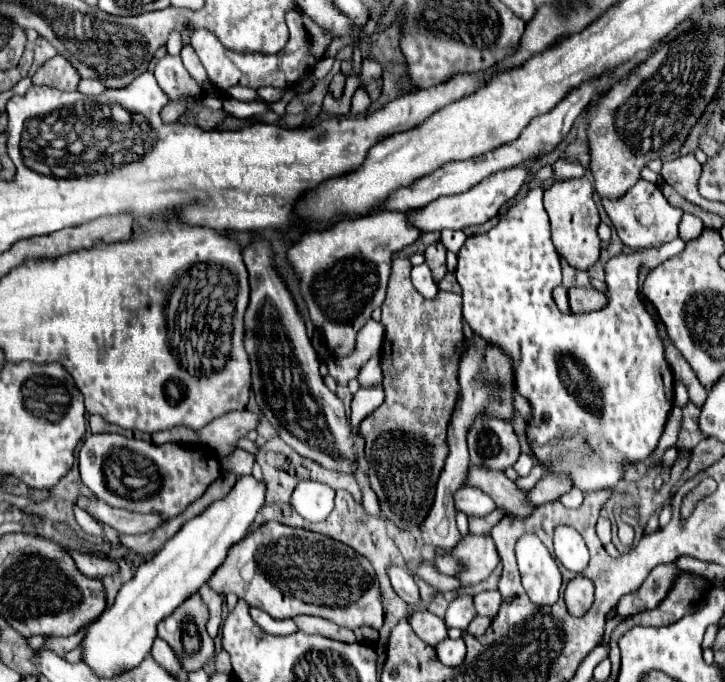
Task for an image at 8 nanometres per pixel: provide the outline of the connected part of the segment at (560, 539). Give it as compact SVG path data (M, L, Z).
M556 530L554 532L554 548L560 564L572 572L582 572L588 566L588 548L582 536L572 530Z

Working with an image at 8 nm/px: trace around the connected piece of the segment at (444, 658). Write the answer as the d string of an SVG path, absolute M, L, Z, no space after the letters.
M446 638L440 644L436 644L436 654L438 654L438 658L440 658L442 664L446 664L446 666L458 666L458 664L462 664L462 660L466 656L464 640L462 638L458 638L458 640Z

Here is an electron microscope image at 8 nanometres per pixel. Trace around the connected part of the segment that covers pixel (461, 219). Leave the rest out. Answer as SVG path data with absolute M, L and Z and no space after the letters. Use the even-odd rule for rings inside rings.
M518 166L512 170L504 170L498 172L496 176L490 176L488 180L482 180L478 186L470 188L468 192L462 194L454 194L454 196L442 196L430 204L426 204L424 208L414 208L414 210L406 210L408 222L414 228L422 228L422 232L438 232L444 228L452 228L452 230L462 230L474 224L482 224L486 220L490 220L492 216L498 214L500 206L510 200L524 184L526 180L526 166Z

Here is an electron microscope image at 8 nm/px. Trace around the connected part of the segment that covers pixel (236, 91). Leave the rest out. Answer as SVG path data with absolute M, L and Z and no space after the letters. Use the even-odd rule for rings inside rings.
M233 86L227 90L227 94L231 96L230 98L243 101L243 102L251 102L257 100L257 91L241 86Z

